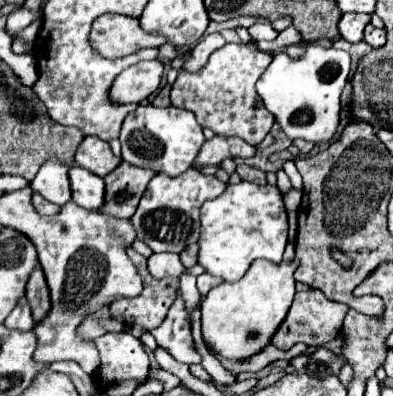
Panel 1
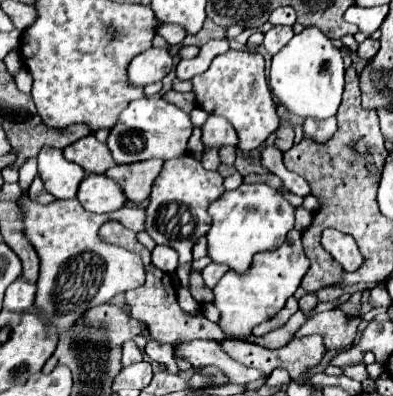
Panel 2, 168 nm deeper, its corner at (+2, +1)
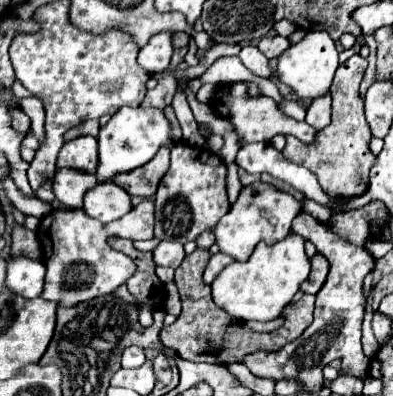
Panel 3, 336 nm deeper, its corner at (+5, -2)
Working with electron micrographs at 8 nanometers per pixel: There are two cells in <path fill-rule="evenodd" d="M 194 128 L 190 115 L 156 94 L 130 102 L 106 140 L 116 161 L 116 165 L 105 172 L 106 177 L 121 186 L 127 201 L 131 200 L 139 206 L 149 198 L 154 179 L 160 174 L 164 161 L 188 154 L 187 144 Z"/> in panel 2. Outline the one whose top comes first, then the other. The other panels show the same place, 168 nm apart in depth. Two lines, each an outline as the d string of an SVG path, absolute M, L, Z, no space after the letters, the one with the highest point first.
M156 94L134 100L125 107L120 119L109 131L106 145L116 161L116 165L133 164L150 159L171 161L187 155L187 144L195 126L190 115Z
M150 159L133 164L114 165L105 175L121 186L126 200L131 200L137 206L149 198L154 179L160 174L164 161Z

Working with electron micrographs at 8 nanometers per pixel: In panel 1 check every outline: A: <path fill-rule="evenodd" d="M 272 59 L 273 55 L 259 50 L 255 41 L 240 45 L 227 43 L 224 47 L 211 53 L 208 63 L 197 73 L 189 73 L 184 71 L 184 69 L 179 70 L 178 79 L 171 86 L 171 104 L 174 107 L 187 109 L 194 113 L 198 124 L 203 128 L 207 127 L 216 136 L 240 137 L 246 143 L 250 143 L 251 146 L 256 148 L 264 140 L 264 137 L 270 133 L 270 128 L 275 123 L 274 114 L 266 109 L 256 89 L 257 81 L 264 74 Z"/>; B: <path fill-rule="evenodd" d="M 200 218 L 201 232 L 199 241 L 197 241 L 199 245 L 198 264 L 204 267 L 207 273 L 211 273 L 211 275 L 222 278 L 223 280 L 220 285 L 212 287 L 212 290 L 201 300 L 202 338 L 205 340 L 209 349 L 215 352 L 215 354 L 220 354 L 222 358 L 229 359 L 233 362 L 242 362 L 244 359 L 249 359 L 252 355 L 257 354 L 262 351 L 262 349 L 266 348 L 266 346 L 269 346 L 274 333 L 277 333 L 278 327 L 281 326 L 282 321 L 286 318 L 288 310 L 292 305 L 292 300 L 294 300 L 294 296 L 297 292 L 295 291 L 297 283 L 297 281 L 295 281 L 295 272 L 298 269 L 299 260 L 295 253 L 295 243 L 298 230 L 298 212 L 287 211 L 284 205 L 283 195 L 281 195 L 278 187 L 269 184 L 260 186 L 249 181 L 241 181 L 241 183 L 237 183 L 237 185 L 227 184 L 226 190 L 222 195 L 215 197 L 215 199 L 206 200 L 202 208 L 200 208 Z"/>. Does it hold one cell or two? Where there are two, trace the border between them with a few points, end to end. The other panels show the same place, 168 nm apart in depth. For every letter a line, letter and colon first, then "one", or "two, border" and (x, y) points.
A: one
B: two, border (287, 211), (287, 239), (281, 258), (272, 262), (257, 257), (240, 278), (223, 282)

